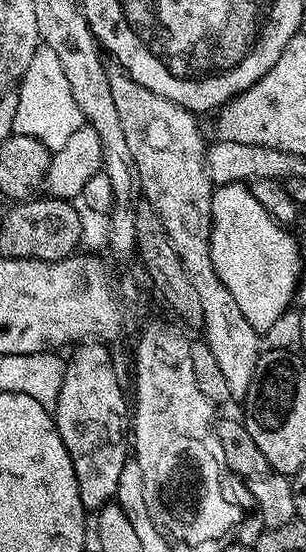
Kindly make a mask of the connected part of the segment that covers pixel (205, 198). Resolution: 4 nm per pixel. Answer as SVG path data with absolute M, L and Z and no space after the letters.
M109 60L105 62L107 84L111 84L111 97L115 100L115 109L119 111L119 121L123 123L123 136L127 136L127 148L131 148L133 169L137 175L140 193L144 201L155 212L159 212L159 220L163 220L163 228L167 228L167 236L171 236L171 244L175 253L183 263L191 285L196 288L199 300L203 304L203 341L211 348L223 377L227 379L230 395L237 400L244 399L247 388L251 388L251 380L255 376L255 364L263 353L263 345L259 332L247 324L247 316L243 316L243 308L231 296L231 291L223 280L219 280L216 264L211 260L211 232L213 231L213 191L215 185L209 177L206 166L207 141L197 127L198 115L185 110L179 104L151 92L151 88L143 88L120 66Z

